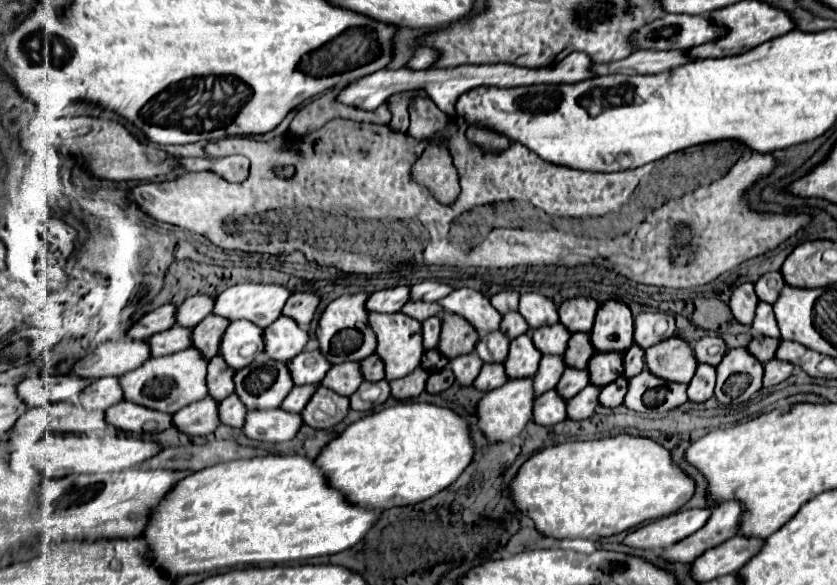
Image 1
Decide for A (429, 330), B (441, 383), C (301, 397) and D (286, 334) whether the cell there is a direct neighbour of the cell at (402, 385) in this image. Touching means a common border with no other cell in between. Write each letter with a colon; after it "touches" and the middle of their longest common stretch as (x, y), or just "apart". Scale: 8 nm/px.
A: apart
B: touches (426, 381)
C: apart
D: apart

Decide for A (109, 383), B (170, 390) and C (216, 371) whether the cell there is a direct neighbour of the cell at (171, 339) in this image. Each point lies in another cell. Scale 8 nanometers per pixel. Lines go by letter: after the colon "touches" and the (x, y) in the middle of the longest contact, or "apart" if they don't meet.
A: apart
B: touches (170, 353)
C: apart

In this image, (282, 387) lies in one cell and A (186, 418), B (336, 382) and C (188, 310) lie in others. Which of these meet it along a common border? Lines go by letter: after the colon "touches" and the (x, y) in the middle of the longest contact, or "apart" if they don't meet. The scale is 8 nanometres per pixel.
A: apart
B: apart
C: apart

